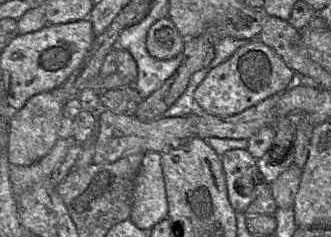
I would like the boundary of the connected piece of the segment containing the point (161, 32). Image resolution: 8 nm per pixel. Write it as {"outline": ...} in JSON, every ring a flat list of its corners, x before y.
{"outline":[[164,17,149,28,146,48,152,57,167,60,182,53,184,41,173,21]]}

